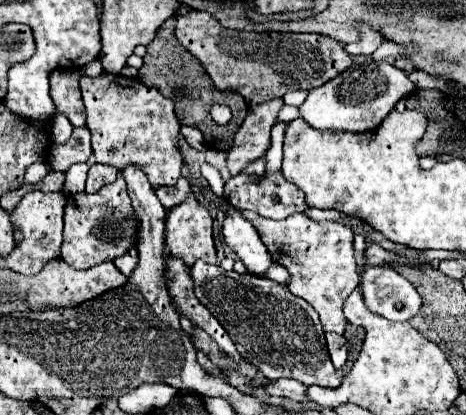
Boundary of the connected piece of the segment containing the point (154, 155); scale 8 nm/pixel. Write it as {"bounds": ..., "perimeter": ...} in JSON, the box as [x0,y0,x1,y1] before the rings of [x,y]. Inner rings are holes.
{"bounds":[80,73,184,189],"perimeter":[[[102,73],[100,77],[82,77],[80,79],[82,101],[86,105],[86,127],[92,133],[92,151],[98,163],[108,163],[122,169],[128,163],[136,163],[144,169],[148,181],[154,189],[162,185],[174,185],[184,167],[184,151],[180,147],[180,121],[174,117],[176,97],[182,95],[180,89],[174,91],[174,97],[164,97],[158,89],[142,85],[138,79],[128,79],[122,75]]]}

